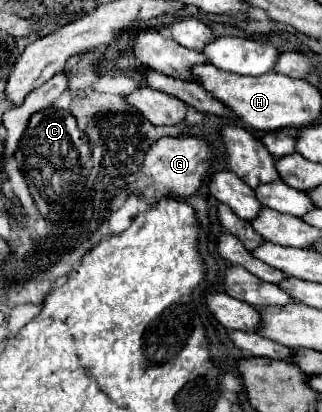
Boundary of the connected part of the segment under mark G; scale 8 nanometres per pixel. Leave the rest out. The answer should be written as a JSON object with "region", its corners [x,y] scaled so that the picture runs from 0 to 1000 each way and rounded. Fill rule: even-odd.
{"region":[[[590,330],[497,335],[453,369],[441,403],[416,422],[398,422],[385,432],[391,442],[385,461],[398,471],[435,471],[460,500],[484,495],[509,476],[571,476],[571,481],[596,476],[621,456],[646,417],[646,403],[627,398],[652,393],[652,383],[658,383],[658,359],[646,354],[640,340],[590,335]]]}

